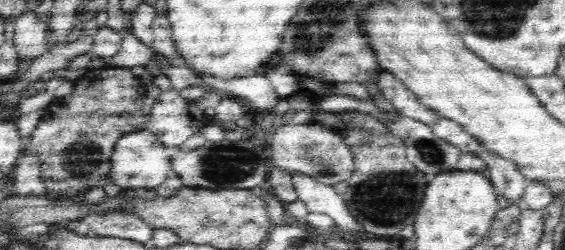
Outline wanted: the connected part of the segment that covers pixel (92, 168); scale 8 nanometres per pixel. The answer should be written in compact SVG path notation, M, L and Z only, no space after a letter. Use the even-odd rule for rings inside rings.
M91 67L82 72L74 82L71 95L55 97L51 103L41 111L41 121L28 135L27 145L23 152L39 161L39 177L45 183L47 198L69 199L78 198L83 192L94 187L103 187L111 182L111 155L115 145L123 135L135 131L143 131L149 123L149 115L143 111L143 102L147 88L145 81L131 74L129 68L97 68Z

